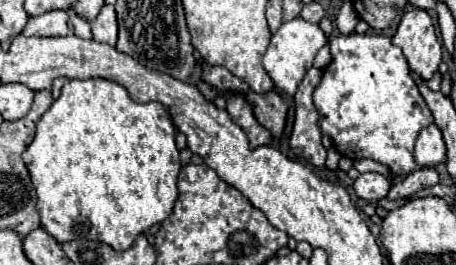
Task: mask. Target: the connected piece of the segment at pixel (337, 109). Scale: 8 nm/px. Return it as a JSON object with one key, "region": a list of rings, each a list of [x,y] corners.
{"region":[[[338,35],[330,39],[332,61],[322,71],[322,81],[314,91],[314,105],[320,113],[320,129],[334,141],[340,155],[348,159],[374,159],[390,167],[394,177],[406,177],[418,165],[414,161],[414,141],[418,133],[434,123],[434,117],[422,99],[412,75],[408,61],[400,47],[392,45],[388,37],[382,35]]]}

